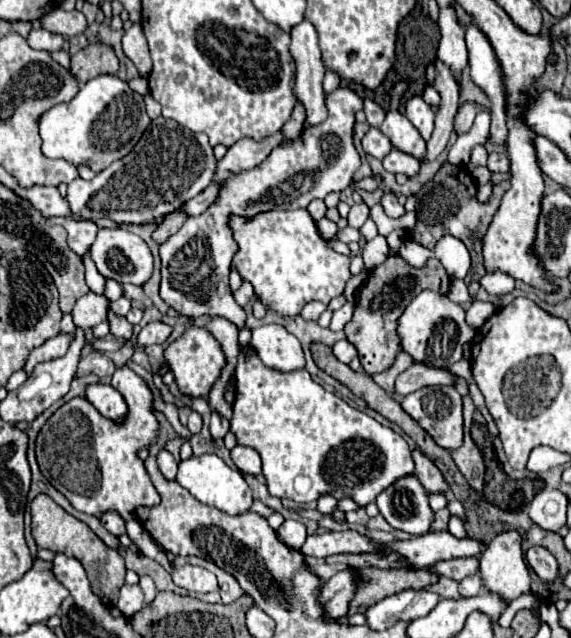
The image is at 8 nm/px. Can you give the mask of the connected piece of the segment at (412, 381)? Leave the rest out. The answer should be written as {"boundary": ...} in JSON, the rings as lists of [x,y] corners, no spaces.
{"boundary":[[[415,363],[403,371],[395,381],[395,395],[405,397],[427,385],[455,385],[457,377],[449,369],[429,367],[425,363]]]}

